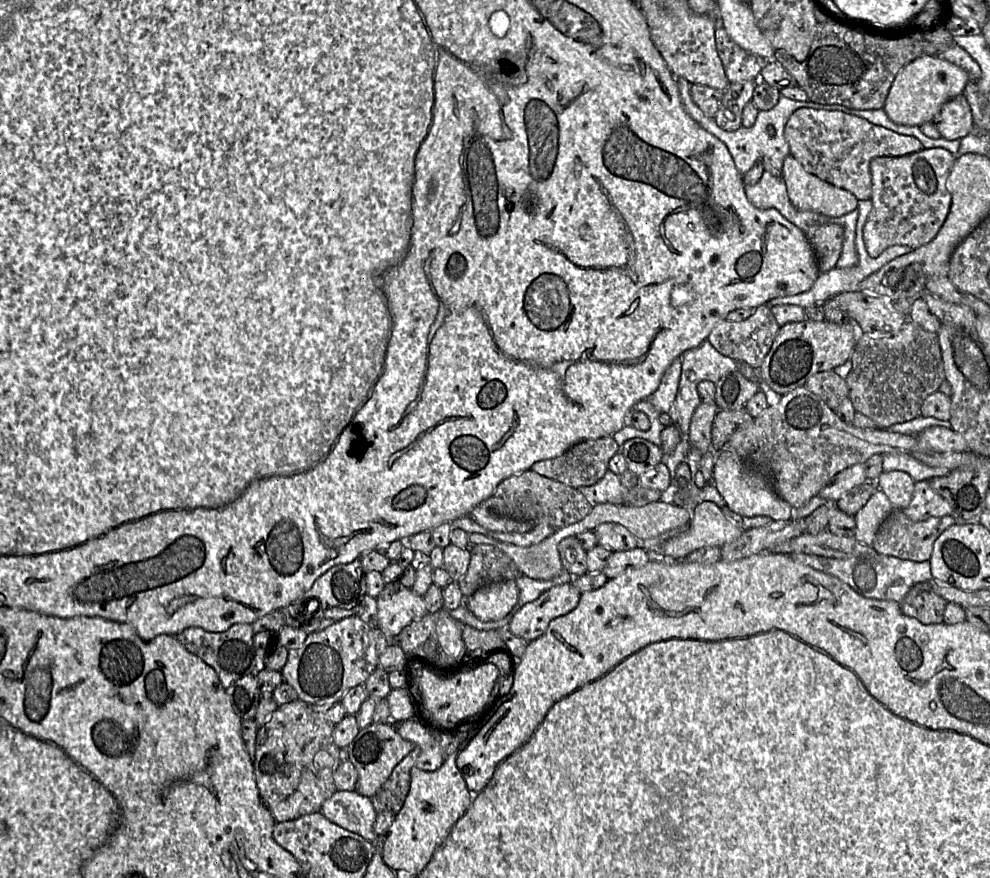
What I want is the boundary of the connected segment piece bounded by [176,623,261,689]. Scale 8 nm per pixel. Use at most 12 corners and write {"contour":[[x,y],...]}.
{"contour":[[251,624],[189,627],[181,644],[227,689],[261,667]]}

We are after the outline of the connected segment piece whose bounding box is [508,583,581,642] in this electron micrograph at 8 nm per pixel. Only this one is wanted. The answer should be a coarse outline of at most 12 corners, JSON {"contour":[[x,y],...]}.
{"contour":[[554,586],[525,604],[508,629],[530,642],[574,610],[581,592]]}

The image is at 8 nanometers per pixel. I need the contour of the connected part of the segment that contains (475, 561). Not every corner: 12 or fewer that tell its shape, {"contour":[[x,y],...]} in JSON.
{"contour":[[487,544],[470,546],[457,581],[464,597],[487,584],[516,580],[514,561]]}

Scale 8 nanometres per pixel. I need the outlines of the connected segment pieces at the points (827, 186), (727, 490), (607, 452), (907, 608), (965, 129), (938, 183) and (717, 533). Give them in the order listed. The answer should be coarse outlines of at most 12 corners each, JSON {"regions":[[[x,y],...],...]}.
{"regions":[[[791,154],[781,177],[799,210],[840,217],[852,193],[809,173]],[[733,449],[716,455],[713,479],[740,516],[794,517],[760,471]],[[612,437],[585,440],[530,470],[578,489],[618,453]],[[929,582],[904,596],[904,615],[941,624],[947,603]],[[963,95],[946,102],[933,121],[941,137],[960,140],[974,128]],[[931,148],[870,162],[870,257],[917,249],[951,206],[955,159]],[[713,502],[698,504],[683,533],[661,557],[679,561],[703,547],[722,547],[743,530]]]}

